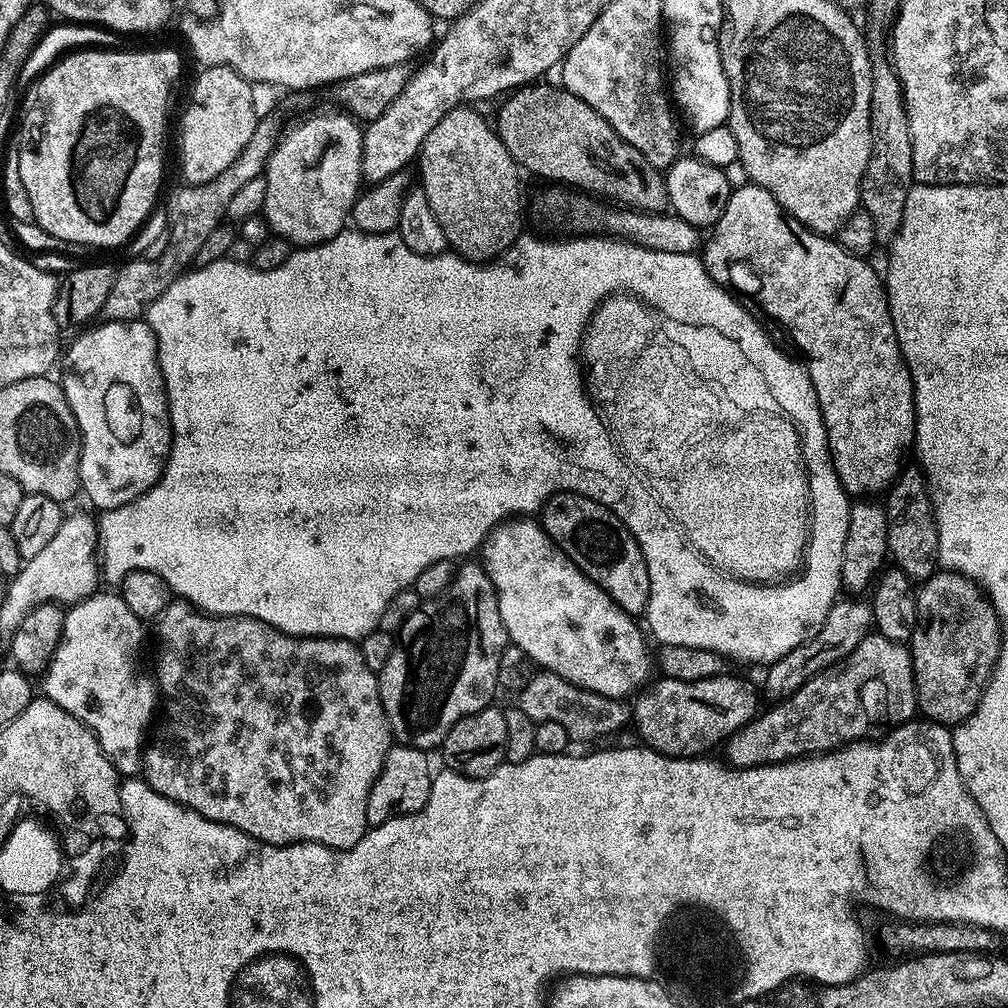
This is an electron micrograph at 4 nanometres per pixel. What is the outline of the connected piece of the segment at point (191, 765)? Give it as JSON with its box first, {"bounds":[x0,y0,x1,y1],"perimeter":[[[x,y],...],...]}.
{"bounds":[142,602,394,848],"perimeter":[[[169,602],[166,607],[162,609],[160,615],[155,617],[154,625],[155,624],[157,652],[154,680],[158,685],[159,695],[162,697],[164,721],[162,721],[160,725],[158,725],[159,723],[155,725],[155,728],[157,727],[156,733],[154,733],[154,728],[142,753],[142,779],[158,794],[162,794],[166,798],[178,802],[184,808],[191,810],[191,812],[202,814],[208,820],[213,820],[219,824],[228,824],[232,828],[237,828],[246,834],[250,834],[255,840],[261,840],[267,844],[321,844],[327,848],[349,848],[358,843],[358,841],[367,834],[370,827],[368,819],[366,818],[366,798],[370,798],[370,790],[382,770],[382,762],[386,762],[386,754],[394,746],[392,727],[388,725],[386,710],[382,706],[380,682],[377,673],[372,672],[370,666],[366,666],[366,658],[362,658],[362,650],[360,649],[359,643],[351,640],[343,640],[342,638],[334,638],[333,636],[291,636],[282,630],[278,630],[274,626],[270,626],[266,622],[262,622],[257,616],[214,616],[200,611],[199,608],[187,602]]]}

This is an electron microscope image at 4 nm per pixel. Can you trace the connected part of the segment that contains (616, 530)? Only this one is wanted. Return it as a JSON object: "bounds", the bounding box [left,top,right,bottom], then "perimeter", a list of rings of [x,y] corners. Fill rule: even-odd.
{"bounds":[542,492,650,618],"perimeter":[[[578,492],[551,496],[542,509],[546,534],[598,587],[606,590],[623,612],[636,618],[647,609],[650,574],[640,543],[612,511]]]}

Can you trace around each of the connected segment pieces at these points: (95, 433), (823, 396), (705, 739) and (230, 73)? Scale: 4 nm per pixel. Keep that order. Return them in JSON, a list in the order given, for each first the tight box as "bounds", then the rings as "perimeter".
[{"bounds":[62,319,172,510],"perimeter":[[[143,319],[109,320],[97,323],[96,326],[97,328],[93,332],[82,333],[69,348],[67,345],[62,356],[62,368],[63,364],[65,368],[62,387],[66,394],[66,402],[70,402],[70,410],[80,427],[80,486],[83,495],[88,495],[88,500],[94,507],[100,508],[99,510],[107,510],[126,506],[134,498],[146,494],[146,490],[150,490],[160,481],[164,466],[168,463],[168,456],[172,453],[172,419],[168,413],[168,395],[164,389],[164,379],[160,373],[158,346],[156,345],[156,335],[152,327]]]},{"bounds":[702,182,916,498],"perimeter":[[[744,182],[744,185],[733,187],[730,198],[726,202],[726,210],[722,210],[722,218],[712,225],[710,229],[712,237],[707,240],[702,248],[702,259],[710,278],[718,282],[745,310],[755,316],[759,324],[764,325],[764,331],[776,341],[779,347],[793,357],[799,359],[804,369],[810,374],[810,382],[814,382],[814,394],[818,398],[820,413],[824,419],[824,429],[828,439],[828,448],[832,452],[832,465],[840,479],[840,485],[852,498],[876,498],[876,495],[887,493],[892,483],[898,479],[905,467],[904,455],[909,455],[916,438],[916,403],[914,402],[914,390],[912,389],[912,375],[902,358],[902,350],[898,346],[898,338],[894,334],[894,322],[888,309],[888,293],[885,281],[868,265],[869,261],[863,256],[850,254],[835,239],[820,236],[817,232],[811,232],[802,222],[798,222],[793,216],[789,216],[766,190],[762,190],[757,184]]]},{"bounds":[630,674,758,757],"perimeter":[[[731,674],[698,682],[660,678],[653,688],[647,688],[635,697],[636,705],[631,705],[630,716],[634,724],[636,720],[636,732],[644,739],[641,741],[663,756],[703,757],[711,753],[708,751],[715,744],[723,745],[729,736],[749,724],[758,712],[755,690]]]},{"bounds":[180,64,258,184],"perimeter":[[[225,64],[222,66],[201,67],[200,73],[196,76],[196,81],[192,84],[192,101],[188,104],[188,109],[184,112],[184,117],[180,120],[180,168],[184,171],[184,180],[190,184],[205,184],[222,170],[226,170],[238,154],[246,147],[246,142],[250,142],[250,134],[254,134],[258,113],[256,113],[256,100],[252,97],[253,85],[244,80]]]}]

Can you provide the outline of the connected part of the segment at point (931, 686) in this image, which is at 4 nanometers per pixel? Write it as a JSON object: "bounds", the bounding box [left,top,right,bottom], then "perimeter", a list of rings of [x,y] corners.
{"bounds":[910,570,1000,724],"perimeter":[[[938,570],[919,585],[910,651],[917,709],[935,723],[961,724],[978,706],[1000,653],[1000,619],[975,580]]]}

